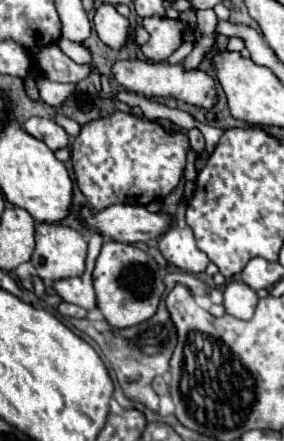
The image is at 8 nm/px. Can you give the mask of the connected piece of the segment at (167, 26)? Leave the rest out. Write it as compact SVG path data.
M167 17L143 19L145 31L151 39L141 47L149 61L167 61L167 57L181 45L181 35L185 25L181 21L171 21Z

